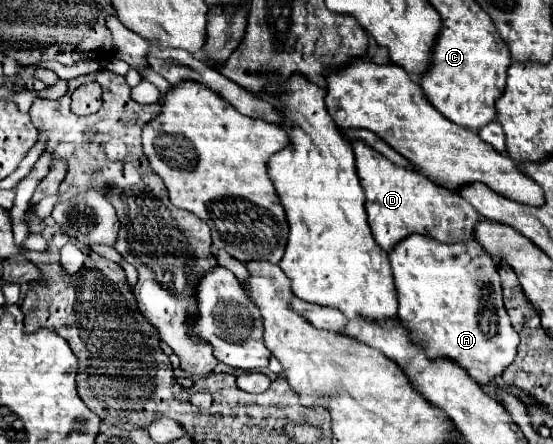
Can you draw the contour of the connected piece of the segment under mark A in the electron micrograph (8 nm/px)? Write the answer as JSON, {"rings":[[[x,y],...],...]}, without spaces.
{"rings":[[[412,233],[388,251],[388,259],[398,291],[398,317],[406,323],[406,327],[410,327],[412,339],[424,345],[428,357],[450,357],[466,367],[480,385],[492,383],[492,379],[504,371],[506,363],[512,363],[520,343],[502,303],[498,265],[492,257],[474,239],[460,243],[438,243],[434,237]]]}

